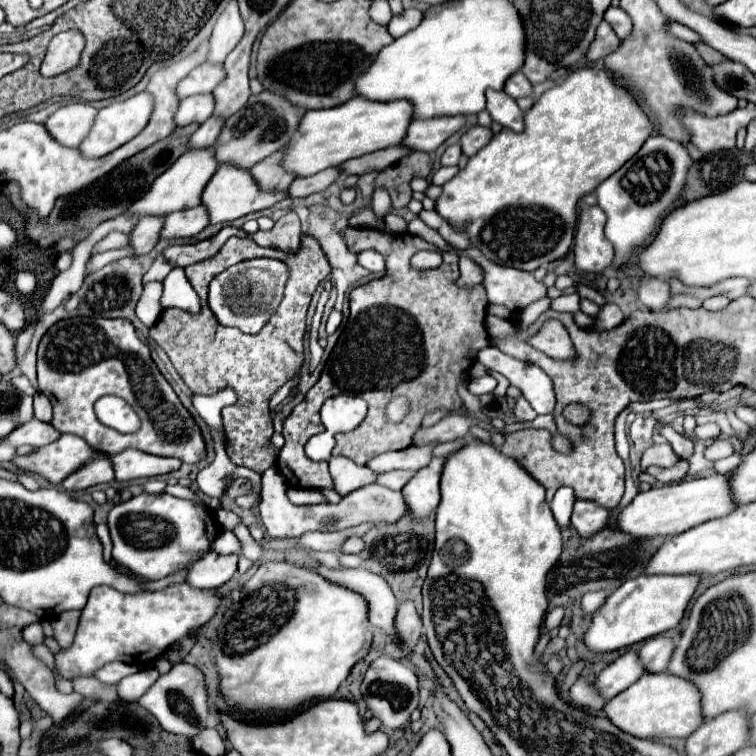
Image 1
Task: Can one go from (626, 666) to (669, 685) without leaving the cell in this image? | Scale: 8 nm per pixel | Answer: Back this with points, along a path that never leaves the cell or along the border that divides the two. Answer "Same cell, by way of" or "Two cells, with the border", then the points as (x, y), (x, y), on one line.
Two cells, with the border (607, 702), (624, 689), (628, 689), (645, 672)

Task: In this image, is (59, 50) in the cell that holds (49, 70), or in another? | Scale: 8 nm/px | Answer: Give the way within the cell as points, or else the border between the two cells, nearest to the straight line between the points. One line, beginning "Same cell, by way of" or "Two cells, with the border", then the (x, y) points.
Same cell, by way of (57, 60)

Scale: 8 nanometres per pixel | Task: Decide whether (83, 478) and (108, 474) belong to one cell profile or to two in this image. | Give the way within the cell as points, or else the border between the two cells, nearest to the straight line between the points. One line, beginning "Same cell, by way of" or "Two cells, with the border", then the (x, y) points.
Same cell, by way of (95, 474)

